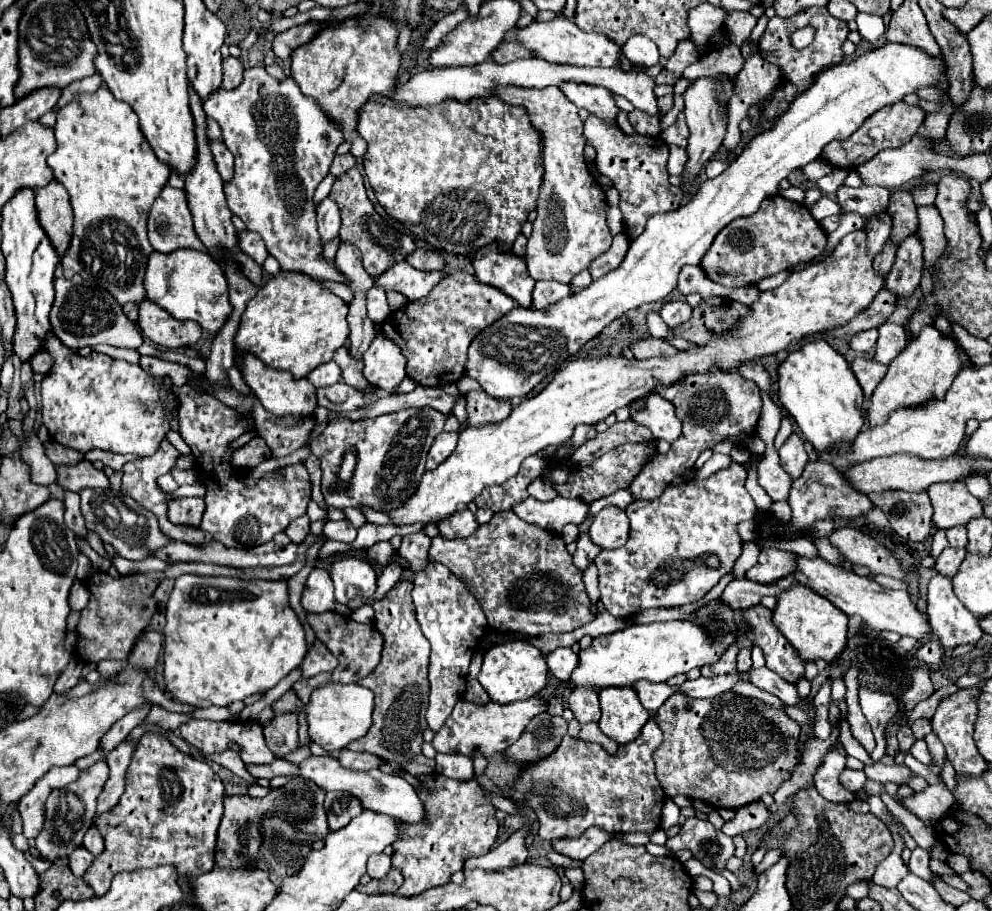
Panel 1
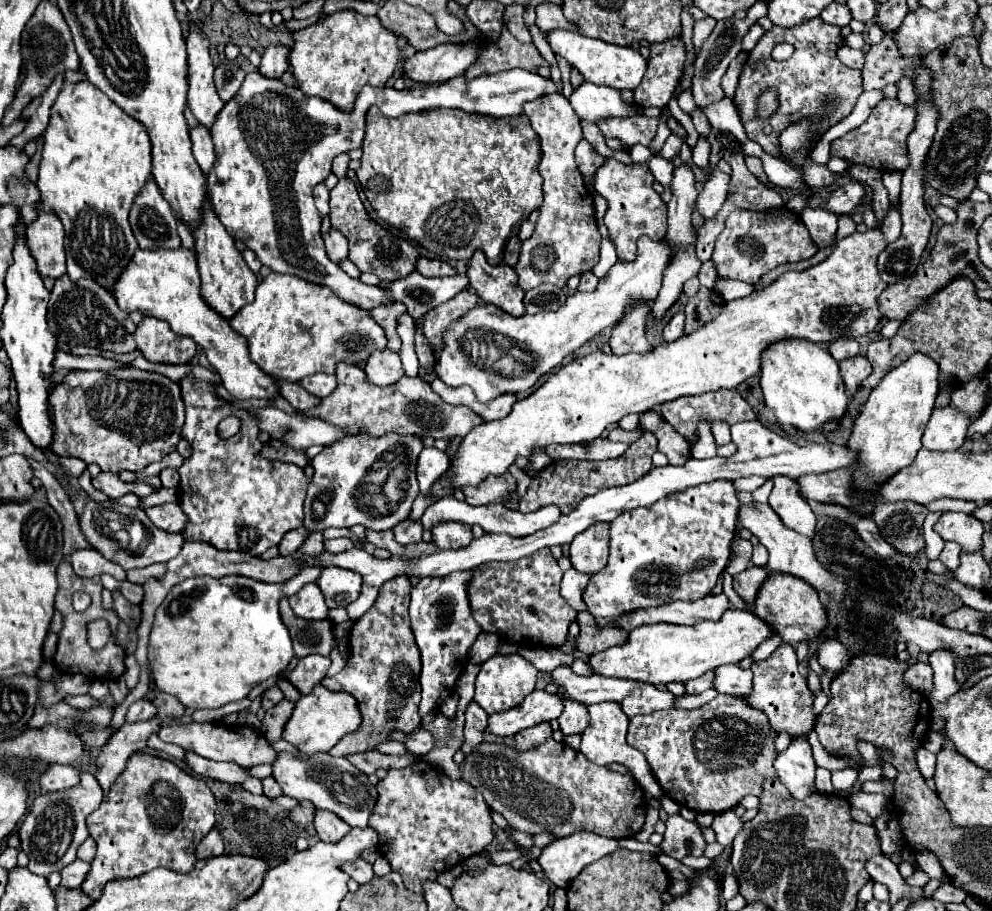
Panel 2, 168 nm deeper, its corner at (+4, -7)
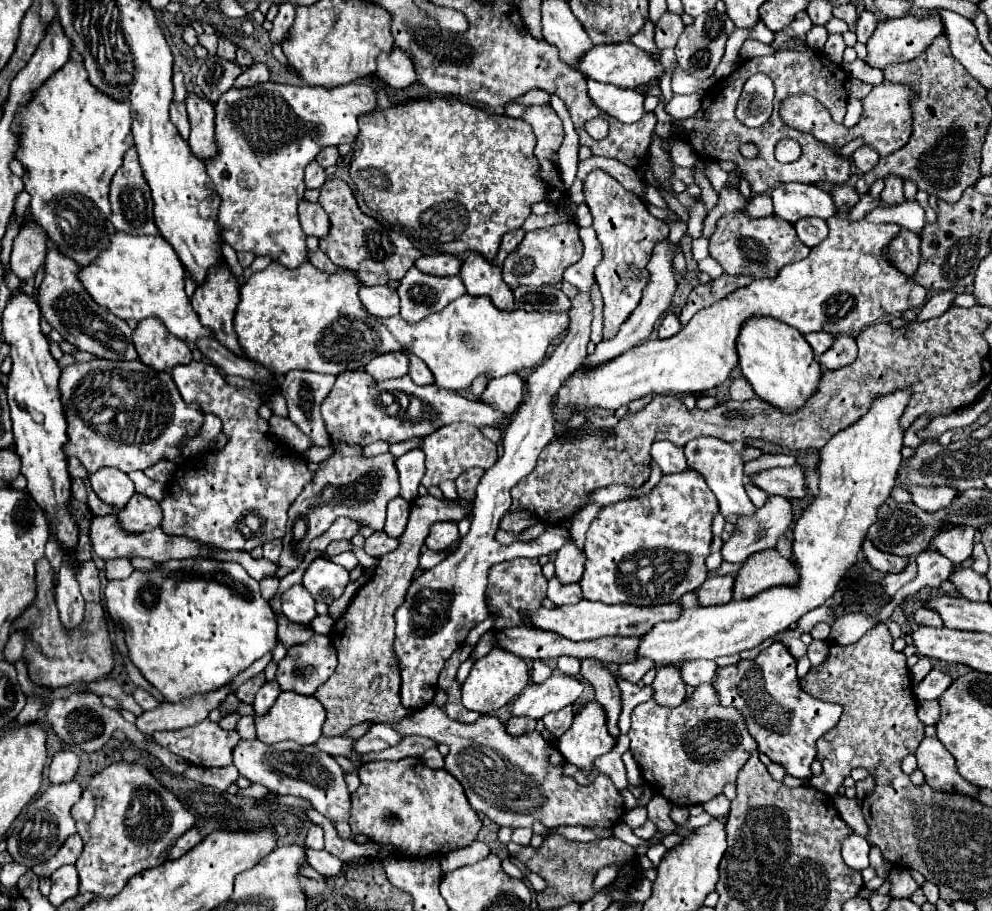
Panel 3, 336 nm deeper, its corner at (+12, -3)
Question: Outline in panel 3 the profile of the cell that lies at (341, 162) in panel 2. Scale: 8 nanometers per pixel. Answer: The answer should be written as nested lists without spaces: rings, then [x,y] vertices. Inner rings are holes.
[[[325,148],[323,152],[319,152],[319,156],[317,156],[317,162],[319,162],[323,168],[327,168],[327,166],[333,166],[333,164],[337,164],[337,158],[339,158],[339,152],[337,152],[337,148]]]

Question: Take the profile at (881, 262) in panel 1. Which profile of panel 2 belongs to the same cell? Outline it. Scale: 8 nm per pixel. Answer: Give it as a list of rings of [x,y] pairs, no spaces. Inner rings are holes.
[[[891,208],[883,226],[881,226],[881,232],[885,236],[885,242],[887,244],[893,244],[897,238],[899,238],[899,232],[901,232],[901,216],[899,216],[899,210]]]

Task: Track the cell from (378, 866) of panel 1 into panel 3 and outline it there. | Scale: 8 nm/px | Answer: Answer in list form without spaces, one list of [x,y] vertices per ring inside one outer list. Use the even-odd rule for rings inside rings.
[[[307,850],[307,862],[309,862],[309,866],[315,870],[315,872],[319,872],[321,876],[335,876],[335,874],[339,874],[341,872],[341,868],[343,868],[343,862],[341,860],[337,860],[335,856],[331,856],[329,852],[325,852],[325,850]]]

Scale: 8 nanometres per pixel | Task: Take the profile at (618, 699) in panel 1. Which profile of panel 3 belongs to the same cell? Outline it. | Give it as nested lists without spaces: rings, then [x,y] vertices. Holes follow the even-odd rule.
[[[597,700],[587,702],[585,708],[575,714],[571,728],[559,738],[559,752],[569,764],[575,764],[585,774],[591,772],[593,760],[601,754],[611,752],[615,740],[607,732],[605,712]]]

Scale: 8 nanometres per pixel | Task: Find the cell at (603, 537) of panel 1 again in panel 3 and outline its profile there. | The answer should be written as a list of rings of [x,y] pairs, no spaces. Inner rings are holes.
[[[569,540],[559,552],[555,560],[555,578],[561,584],[573,584],[579,582],[585,570],[585,554],[579,550],[573,540]]]

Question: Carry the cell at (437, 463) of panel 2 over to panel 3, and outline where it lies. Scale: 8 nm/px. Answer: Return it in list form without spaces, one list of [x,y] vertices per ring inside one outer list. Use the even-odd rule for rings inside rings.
[[[415,448],[405,452],[395,460],[395,468],[399,472],[399,484],[401,490],[399,494],[405,500],[415,500],[417,498],[417,486],[421,484],[421,478],[425,474],[425,462],[423,462],[423,450]]]

